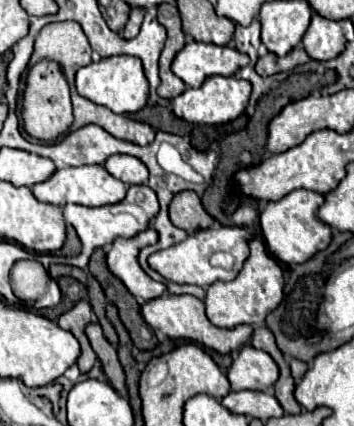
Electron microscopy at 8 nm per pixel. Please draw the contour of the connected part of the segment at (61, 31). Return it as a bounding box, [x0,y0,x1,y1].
[29,22,91,92]

